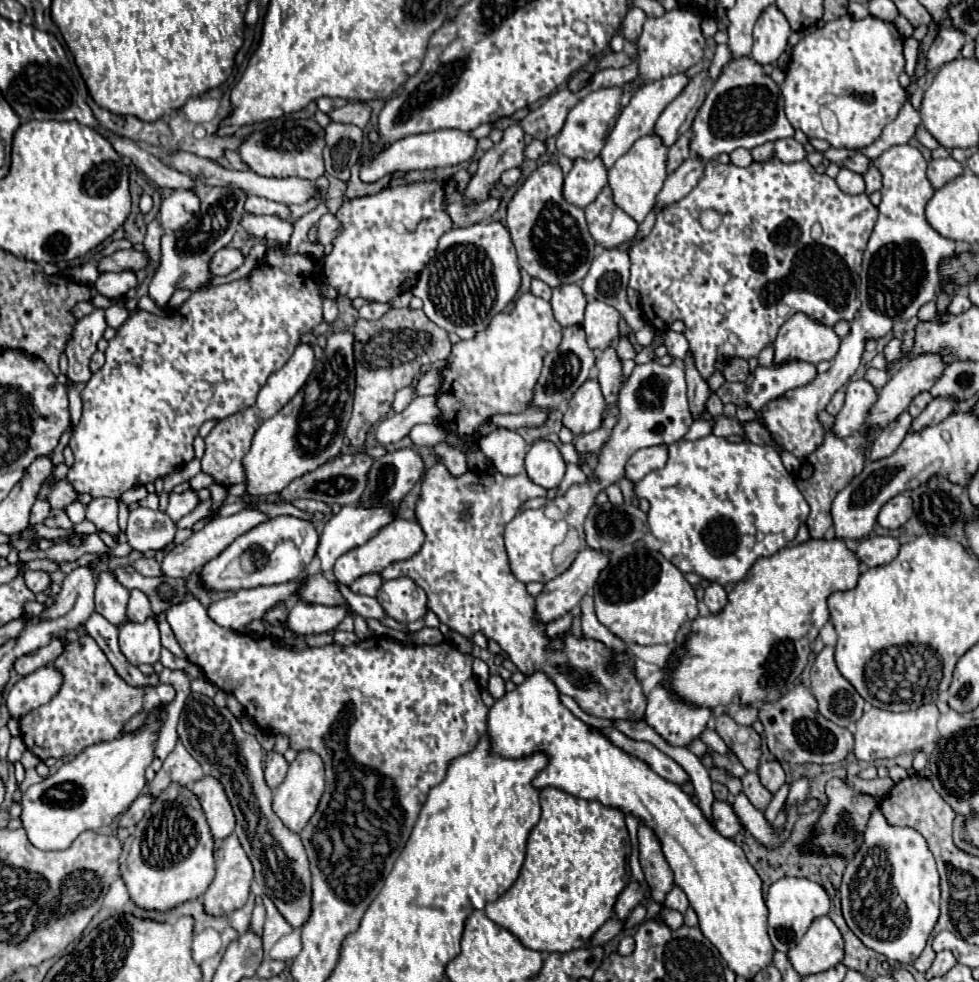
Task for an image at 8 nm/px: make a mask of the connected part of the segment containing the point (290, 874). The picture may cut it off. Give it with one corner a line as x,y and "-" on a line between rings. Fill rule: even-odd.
199,693
187,697
177,733
187,751
201,763
203,773
223,781
237,817
235,835
253,863
255,881
263,893
275,901
283,917
293,927
301,927
311,915
311,871
307,853
299,835
287,829
271,809
273,791
263,777
263,749
259,741
241,729
241,723
227,707
217,707
211,697

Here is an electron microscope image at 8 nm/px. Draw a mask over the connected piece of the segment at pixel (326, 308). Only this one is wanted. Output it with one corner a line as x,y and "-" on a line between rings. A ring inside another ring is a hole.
325,299
323,301
323,321
325,323
333,323
335,319
337,319
337,305
335,305
335,301
333,299

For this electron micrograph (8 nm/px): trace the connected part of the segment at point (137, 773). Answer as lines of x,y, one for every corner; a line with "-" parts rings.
149,715
143,729
129,733
117,741
91,745
91,747
83,749
71,761
63,763
53,775
49,775
47,779
43,779
37,785
31,785
21,797
21,807
23,807
21,823
23,823
23,829
27,831
29,841
37,849
67,849
67,845
71,845
71,841
75,841
75,837
79,833
105,827
117,815
121,815
135,801
135,797
139,797
139,793
143,791
143,787
147,783
145,767
151,765
151,761
153,761
153,745
157,741
159,729
161,729
161,721
155,715

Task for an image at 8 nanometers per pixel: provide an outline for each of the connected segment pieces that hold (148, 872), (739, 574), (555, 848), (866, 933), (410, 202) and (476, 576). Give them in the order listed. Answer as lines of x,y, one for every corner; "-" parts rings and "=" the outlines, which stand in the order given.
171,783
167,789
163,789
151,803
145,817
135,825
135,831
129,835
129,839
123,843
123,857
121,857
121,877
127,883
129,895
135,905
143,909
157,909
167,911
177,907
179,903
185,903
187,899
201,897
207,891
207,885
215,877
215,859
213,859
215,843
211,829
207,825
205,813
201,809
199,799
191,789
179,783
=
717,435
697,441
681,439
669,445
665,467
647,473
647,477
633,485
633,491
651,503
649,527
661,541
661,555
679,571
693,571
723,587
727,583
739,583
759,557
769,557
787,547
809,513
809,505
797,489
793,475
783,467
777,449
751,441
733,443
=
555,787
541,789
541,819
527,839
523,869
511,889
485,907
485,915
511,931
527,949
567,953
587,945
587,937
613,917
617,895
627,885
627,841
625,815
621,809
605,807
599,801
573,797
=
875,809
865,831
865,843
847,863
839,895
843,917
865,947
885,955
889,961
897,961
901,965
913,963
925,949
939,917
939,873
935,869
935,859
927,849
927,841
923,841
923,835
915,833
915,829
887,825
887,821
883,821
883,813
=
415,181
415,183
383,189
375,195
365,195
365,197
355,197
351,201
345,201
335,213
343,229
333,239
333,251
321,261
321,277
325,269
325,281
333,285
337,293
347,299
363,297
369,301
387,303
397,293
413,289
419,273
435,255
439,237
453,227
453,221
445,211
445,205
447,205
445,189
439,181
=
435,463
425,471
421,481
421,493
415,503
415,521
425,533
425,541
421,549
407,561
395,561
381,571
383,579
411,577
417,585
421,585
429,597
429,609
437,613
441,623
449,629
471,639
473,633
481,631
487,639
499,643
503,653
515,663
515,667
523,675
533,675
537,671
545,673
557,687
559,693
569,695
575,703
593,717
609,719
609,721
641,721
645,719
647,695
641,689
639,679
633,673
633,661
627,653
617,653
605,647
601,641
577,637
575,633
563,637
561,649
549,649
549,641
553,637
545,635
547,623
537,621
535,617
535,599
527,593
525,585
511,577
511,569
507,569
507,553
503,549
503,529
517,515
519,507
533,499
545,497
547,491
535,485
525,473
515,477
505,477
495,469
469,469
461,477
453,477
443,463

